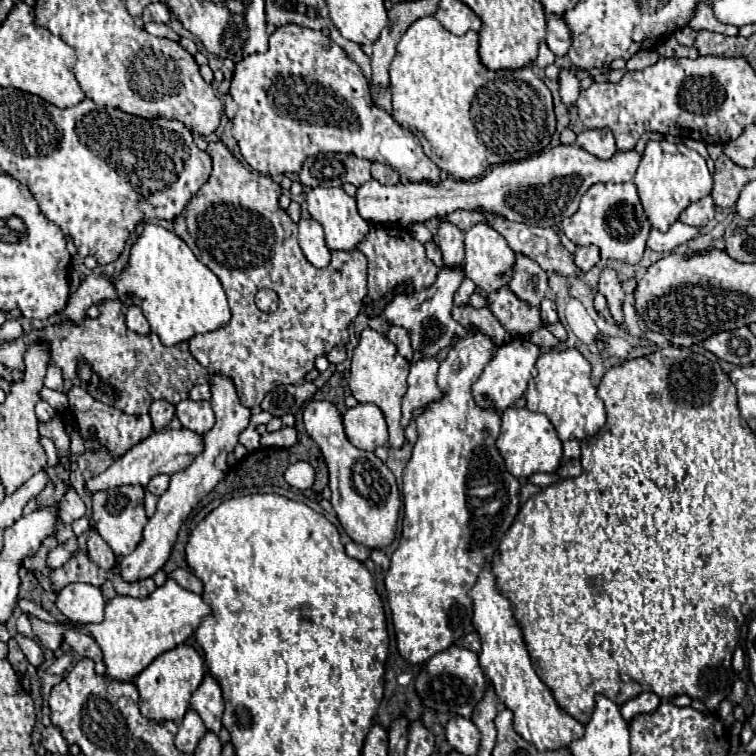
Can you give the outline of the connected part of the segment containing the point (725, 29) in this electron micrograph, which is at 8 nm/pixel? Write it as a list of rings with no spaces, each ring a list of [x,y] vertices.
[[[698,3],[696,5],[696,11],[694,11],[694,17],[690,19],[688,23],[694,31],[700,31],[700,29],[708,29],[708,31],[714,31],[714,33],[722,33],[722,35],[738,35],[738,27],[734,25],[726,25],[726,23],[720,23],[712,11],[712,7],[708,3]]]

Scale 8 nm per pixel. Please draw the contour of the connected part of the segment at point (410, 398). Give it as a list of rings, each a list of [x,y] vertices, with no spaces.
[[[434,357],[420,359],[410,367],[408,391],[402,397],[402,425],[404,427],[408,425],[412,417],[412,409],[426,405],[428,401],[438,401],[444,397],[444,391],[436,383],[438,367],[440,367],[440,361]]]

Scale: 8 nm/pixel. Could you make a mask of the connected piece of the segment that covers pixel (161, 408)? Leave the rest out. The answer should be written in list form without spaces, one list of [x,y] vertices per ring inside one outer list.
[[[166,399],[154,401],[150,407],[150,417],[152,417],[154,429],[166,429],[170,425],[170,421],[174,419],[174,415],[176,415],[174,403],[170,403]]]

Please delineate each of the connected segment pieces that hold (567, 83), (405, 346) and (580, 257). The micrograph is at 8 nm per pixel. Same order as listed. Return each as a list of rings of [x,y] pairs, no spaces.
[[[560,69],[558,73],[558,83],[560,83],[560,99],[562,103],[570,109],[576,105],[578,95],[580,95],[580,81],[570,69]]]
[[[390,325],[388,331],[386,331],[386,339],[398,347],[398,353],[400,353],[402,357],[406,357],[408,361],[412,359],[414,349],[412,349],[412,345],[410,345],[410,331],[408,331],[408,329],[402,329],[402,327],[398,327],[398,325]]]
[[[594,245],[588,247],[576,247],[574,251],[574,261],[582,271],[590,271],[598,261],[600,261],[600,253]]]

